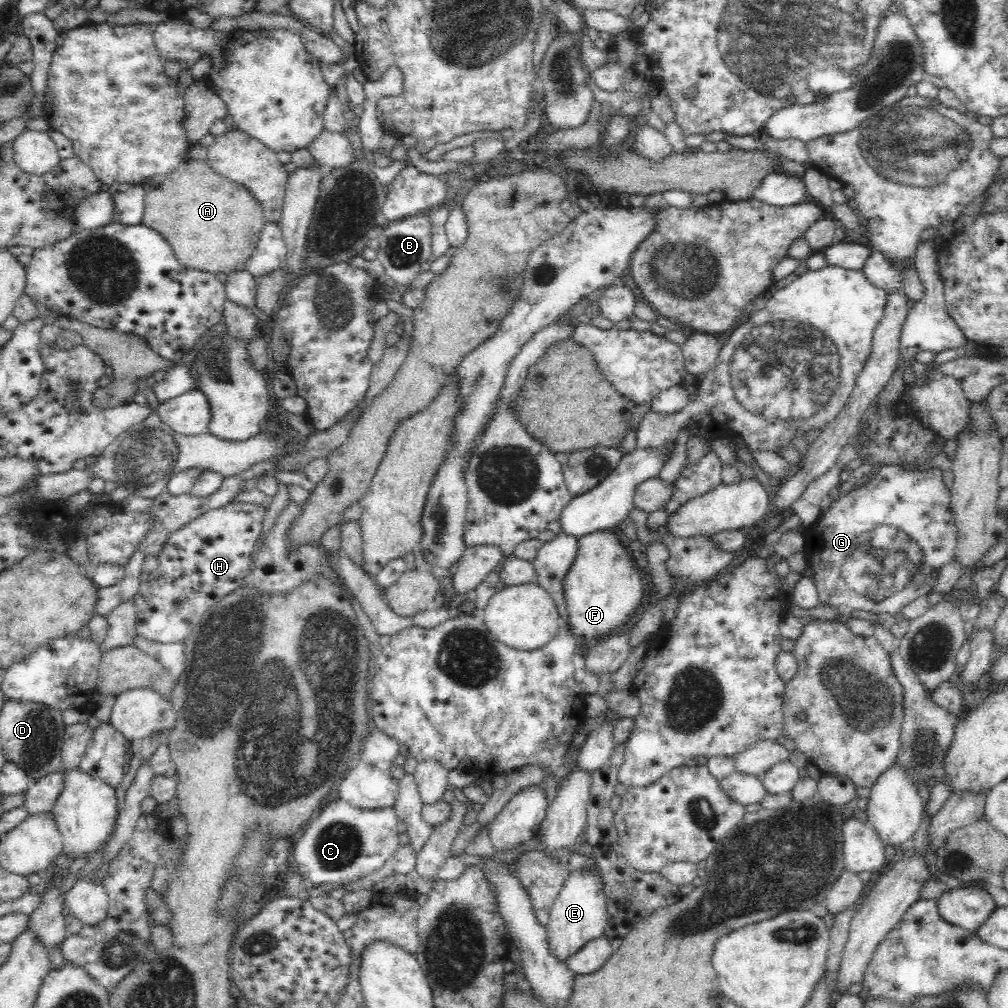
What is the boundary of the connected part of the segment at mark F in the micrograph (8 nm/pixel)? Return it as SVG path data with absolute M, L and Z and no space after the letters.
M610 529L595 530L577 537L578 547L574 564L564 576L562 589L569 615L570 631L574 638L604 638L612 630L624 628L640 607L643 584L634 557L626 550L617 533Z

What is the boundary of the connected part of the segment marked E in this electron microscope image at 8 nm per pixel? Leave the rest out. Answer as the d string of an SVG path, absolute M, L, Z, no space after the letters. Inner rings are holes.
M586 865L571 872L563 887L553 900L549 921L546 924L548 943L556 957L565 961L570 954L580 949L586 941L604 932L608 920L607 898L604 881L599 869Z

